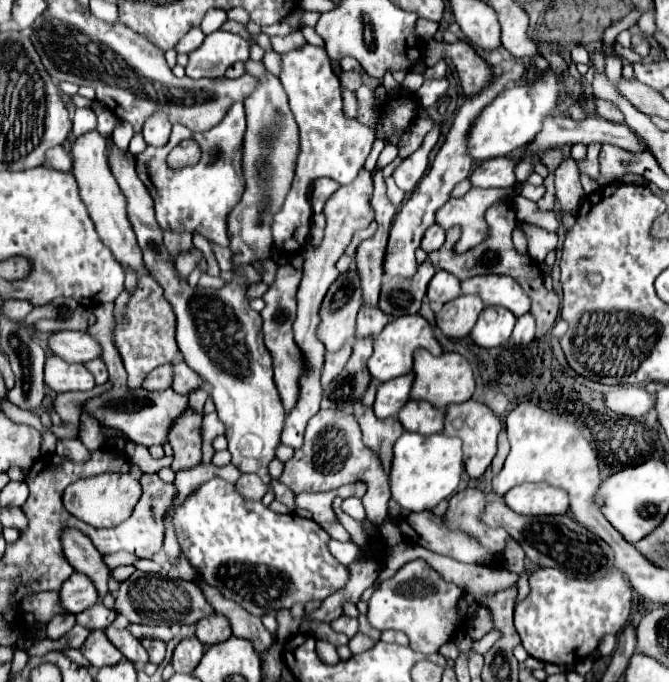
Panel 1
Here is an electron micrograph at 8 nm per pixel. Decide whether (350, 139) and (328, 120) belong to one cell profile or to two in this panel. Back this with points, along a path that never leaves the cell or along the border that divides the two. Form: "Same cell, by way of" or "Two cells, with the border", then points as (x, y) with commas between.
Same cell, by way of (336, 120)

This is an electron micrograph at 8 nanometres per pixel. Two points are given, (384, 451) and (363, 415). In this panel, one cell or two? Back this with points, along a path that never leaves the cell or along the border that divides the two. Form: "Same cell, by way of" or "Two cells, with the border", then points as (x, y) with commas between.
Same cell, by way of (382, 433)

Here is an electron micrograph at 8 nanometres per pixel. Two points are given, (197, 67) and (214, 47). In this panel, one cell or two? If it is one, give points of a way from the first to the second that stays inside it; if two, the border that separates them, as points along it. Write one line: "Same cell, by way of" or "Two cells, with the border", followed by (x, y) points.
Same cell, by way of (203, 57)

